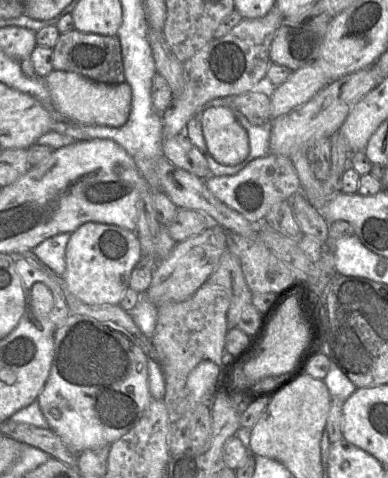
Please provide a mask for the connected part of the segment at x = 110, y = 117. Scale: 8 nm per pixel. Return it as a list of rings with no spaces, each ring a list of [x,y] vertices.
[[[53,70],[44,77],[52,104],[62,119],[82,125],[108,127],[123,126],[130,115],[131,87],[125,81],[120,84],[97,82],[74,72]]]

